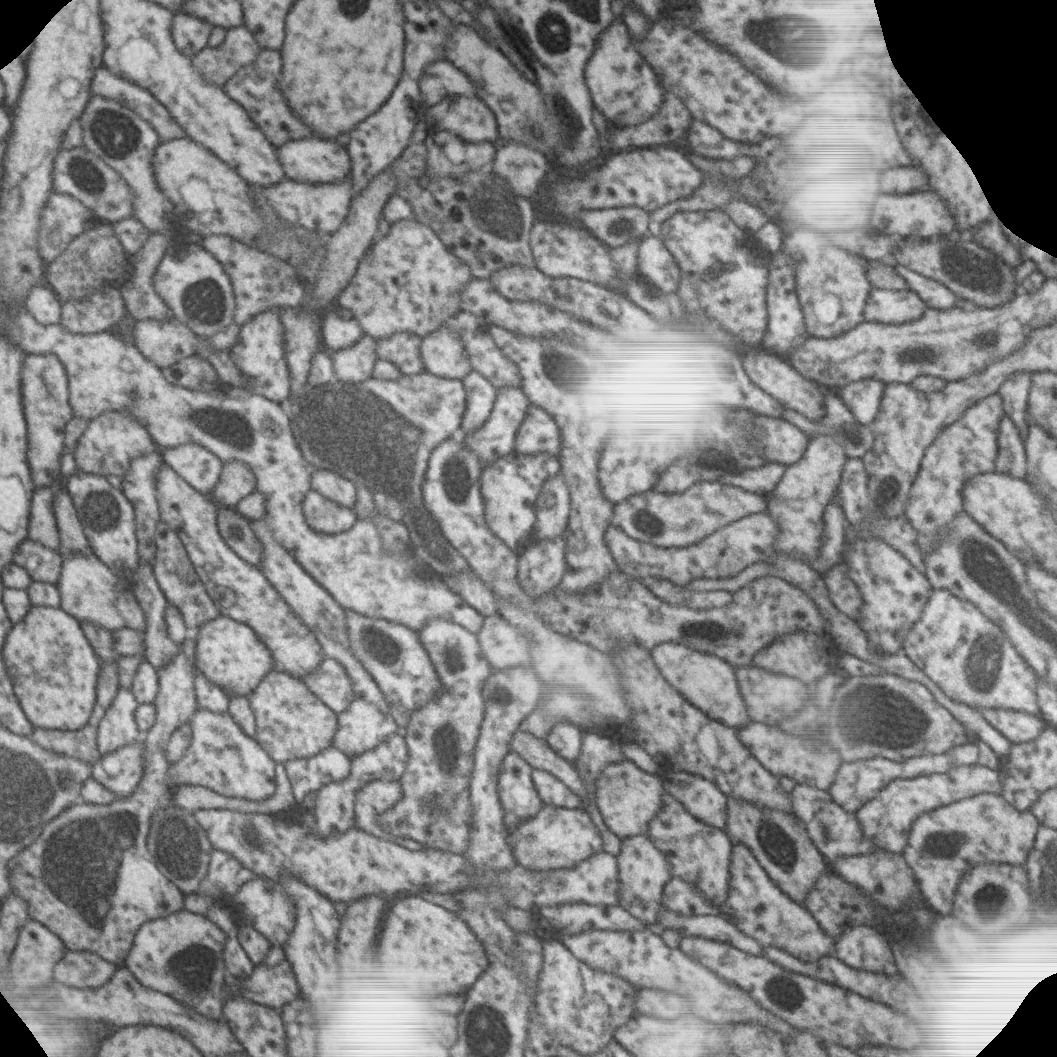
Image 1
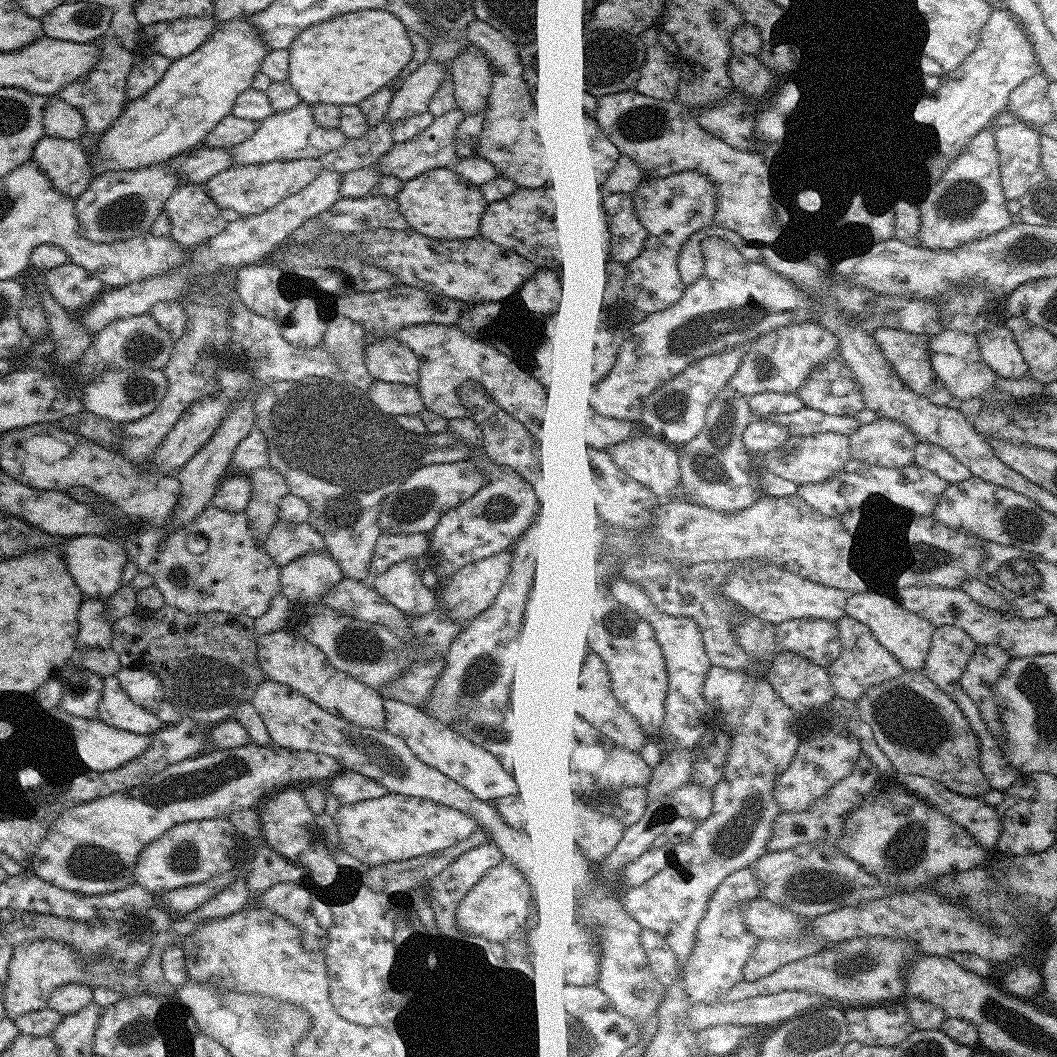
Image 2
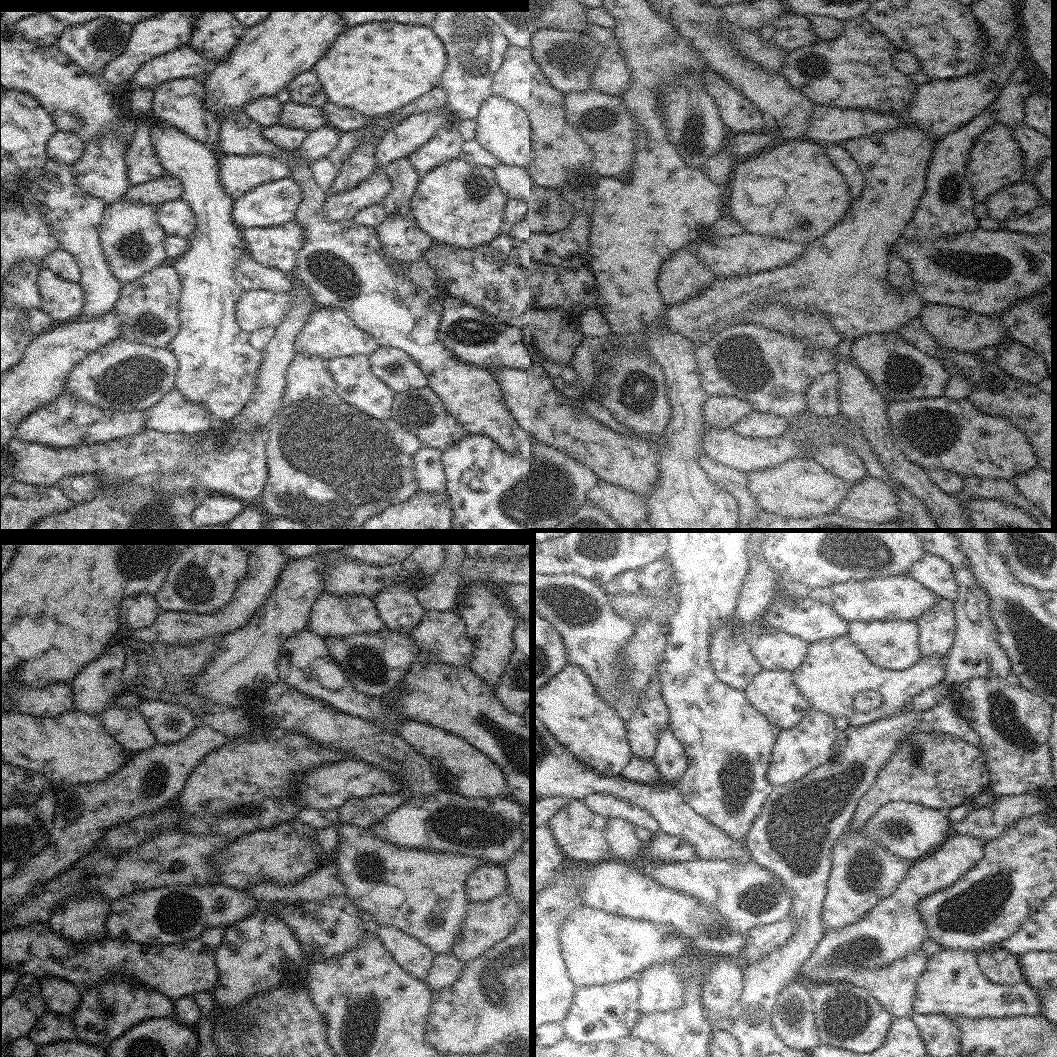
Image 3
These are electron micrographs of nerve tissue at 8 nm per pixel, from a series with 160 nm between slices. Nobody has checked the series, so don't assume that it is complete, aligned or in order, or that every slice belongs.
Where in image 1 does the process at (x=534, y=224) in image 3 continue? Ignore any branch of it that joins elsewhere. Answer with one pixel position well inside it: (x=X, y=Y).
(x=292, y=722)

